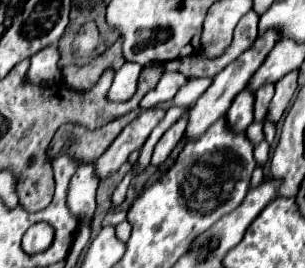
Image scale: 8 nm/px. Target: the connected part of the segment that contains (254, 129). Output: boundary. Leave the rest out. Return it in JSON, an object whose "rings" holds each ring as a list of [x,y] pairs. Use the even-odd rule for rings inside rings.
{"rings":[[[253,121],[253,123],[247,127],[245,135],[247,135],[247,139],[253,143],[253,147],[259,145],[259,143],[263,141],[263,123],[255,123],[255,121]]]}

